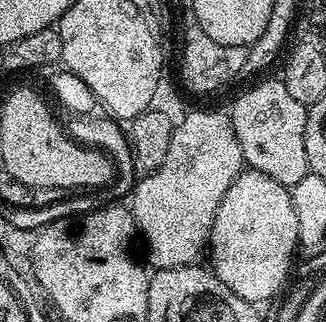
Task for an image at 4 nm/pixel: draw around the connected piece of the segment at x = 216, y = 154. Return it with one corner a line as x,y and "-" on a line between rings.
192,112
184,121
177,123
172,130
170,150
166,150
166,158
162,158
162,166
154,171
141,175
135,181
130,192
130,211
136,219
136,227
142,237
142,244
148,247
147,263
153,269
177,268
183,264
195,264
201,258
200,251
205,251
212,235
214,214
218,214
218,206
222,198
226,198
226,190
245,171
246,165
242,146
238,146
238,138
234,134
231,115
224,112

